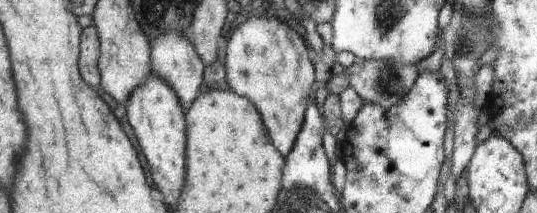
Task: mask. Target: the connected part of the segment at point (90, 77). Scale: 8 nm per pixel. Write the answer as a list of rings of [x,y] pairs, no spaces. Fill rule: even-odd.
[[[96,24],[90,25],[82,33],[83,77],[91,87],[101,87],[102,69],[100,59],[102,56],[102,39]]]

